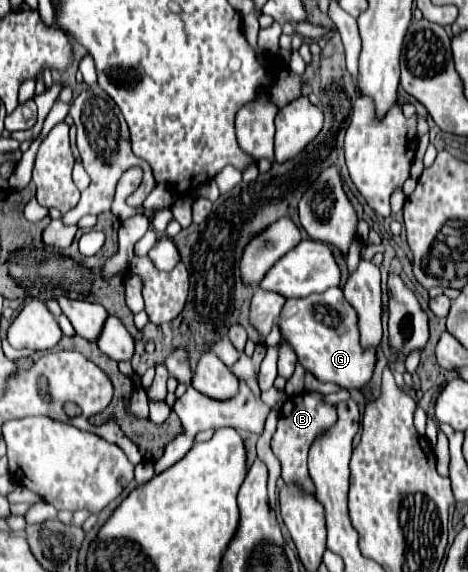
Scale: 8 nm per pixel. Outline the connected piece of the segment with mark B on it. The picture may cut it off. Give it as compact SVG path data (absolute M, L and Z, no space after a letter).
M306 391L304 397L298 395L296 399L288 399L282 405L282 415L280 415L280 421L278 421L278 429L272 437L272 451L282 463L284 483L296 485L300 491L314 495L314 483L312 483L312 479L308 475L308 467L306 467L308 449L320 435L324 435L330 427L334 427L336 417L338 417L336 405L324 401L324 395L318 393L318 391Z

